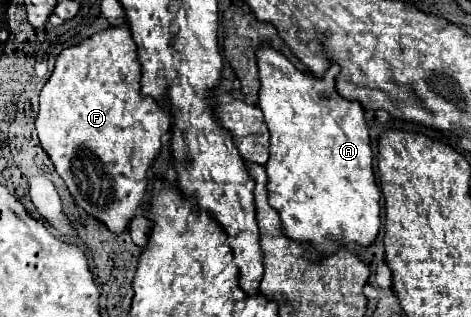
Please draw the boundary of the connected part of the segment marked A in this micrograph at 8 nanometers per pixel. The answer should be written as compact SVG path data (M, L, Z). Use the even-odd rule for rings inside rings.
M263 44L257 50L257 68L259 68L259 108L265 114L265 122L271 134L271 148L269 148L269 160L265 164L267 168L267 176L269 176L269 204L279 212L281 216L281 224L283 224L283 232L285 236L299 240L299 242L311 242L313 244L313 256L323 256L329 252L335 252L339 246L347 246L347 244L359 244L359 246L369 246L373 244L377 232L381 226L381 192L377 188L375 176L373 176L373 152L371 152L371 144L369 144L369 128L365 122L365 110L357 100L345 100L337 94L335 90L335 78L339 74L339 66L331 64L323 76L315 76L311 72L303 72L299 68L293 66L293 62L289 58L285 58L279 50Z

